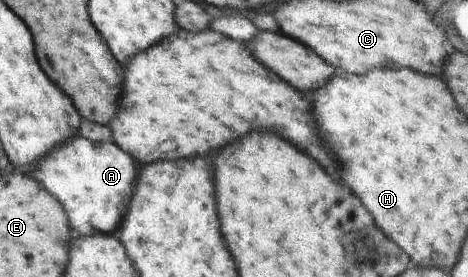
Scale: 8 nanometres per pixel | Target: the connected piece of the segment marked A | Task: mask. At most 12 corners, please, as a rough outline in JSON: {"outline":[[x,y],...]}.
{"outline":[[74,136],[32,175],[74,235],[112,235],[140,165]]}

